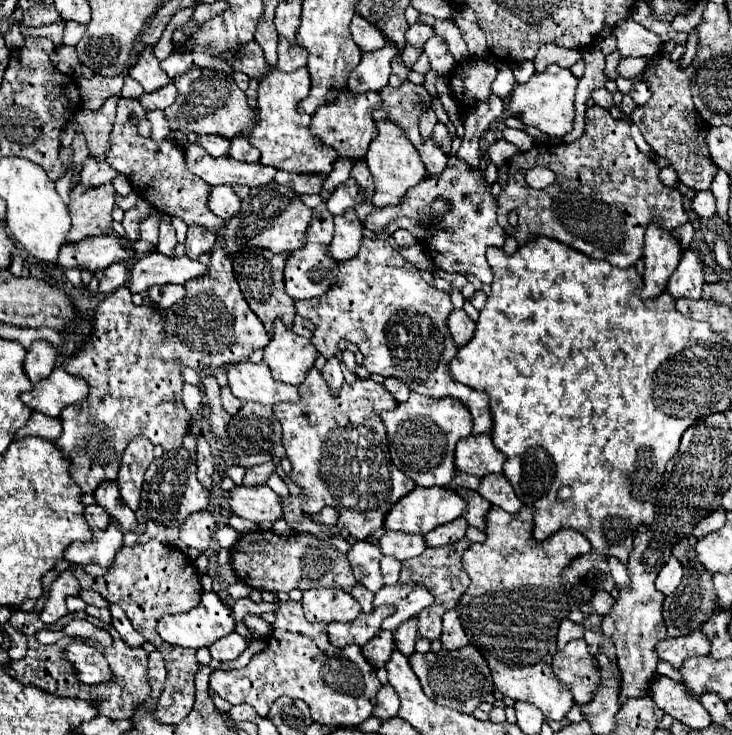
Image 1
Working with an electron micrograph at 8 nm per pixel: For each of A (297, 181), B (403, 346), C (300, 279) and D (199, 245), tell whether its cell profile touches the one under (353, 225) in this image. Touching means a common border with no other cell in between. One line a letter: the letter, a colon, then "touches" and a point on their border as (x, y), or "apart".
A: apart
B: touches (354, 255)
C: touches (330, 241)
D: apart

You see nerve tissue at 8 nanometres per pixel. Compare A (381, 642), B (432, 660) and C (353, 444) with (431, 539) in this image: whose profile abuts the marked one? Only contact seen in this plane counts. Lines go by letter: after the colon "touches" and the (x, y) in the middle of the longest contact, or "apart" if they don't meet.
A: apart
B: apart
C: apart

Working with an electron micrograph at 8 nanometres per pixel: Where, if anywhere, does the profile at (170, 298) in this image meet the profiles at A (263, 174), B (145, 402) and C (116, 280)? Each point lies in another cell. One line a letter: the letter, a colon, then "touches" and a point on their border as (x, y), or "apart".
A: apart
B: touches (181, 300)
C: apart

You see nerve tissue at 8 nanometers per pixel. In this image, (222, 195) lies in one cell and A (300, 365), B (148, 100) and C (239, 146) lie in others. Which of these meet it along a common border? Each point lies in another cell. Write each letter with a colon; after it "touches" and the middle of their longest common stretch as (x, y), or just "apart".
A: apart
B: touches (141, 105)
C: apart

